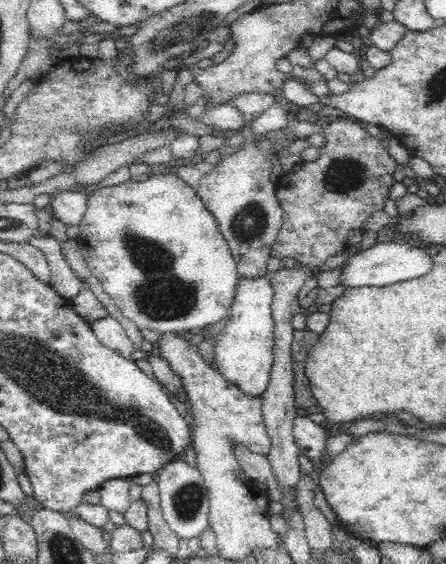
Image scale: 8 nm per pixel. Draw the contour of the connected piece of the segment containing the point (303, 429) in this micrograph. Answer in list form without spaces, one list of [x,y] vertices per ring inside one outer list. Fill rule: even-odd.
[[[307,415],[296,416],[293,420],[293,437],[299,448],[299,453],[305,454],[313,466],[318,460],[324,460],[326,450],[324,429],[314,423]]]

